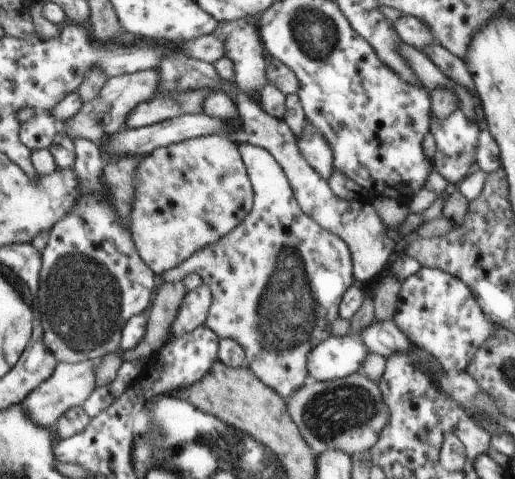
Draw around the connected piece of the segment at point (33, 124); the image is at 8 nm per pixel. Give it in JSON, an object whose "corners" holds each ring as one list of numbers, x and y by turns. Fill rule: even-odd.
{"corners":[[38,113,34,119,30,121,23,121,21,123,20,139,23,143,27,145,32,151,43,150,44,148,49,149,54,141,54,136,59,133,58,121,56,121,55,116,51,113]]}

